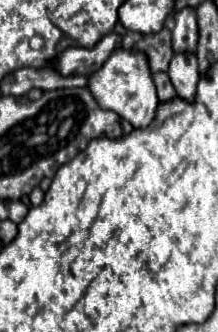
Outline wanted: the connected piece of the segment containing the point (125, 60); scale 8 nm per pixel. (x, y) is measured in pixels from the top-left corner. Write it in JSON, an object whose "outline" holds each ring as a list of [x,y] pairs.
{"outline":[[[125,48],[113,50],[109,60],[99,70],[89,74],[87,88],[93,94],[99,108],[117,112],[121,118],[131,122],[133,128],[149,126],[149,122],[153,120],[153,114],[157,110],[159,98],[157,98],[155,84],[153,84],[153,78],[151,78],[149,60],[139,50],[125,50]]]}

